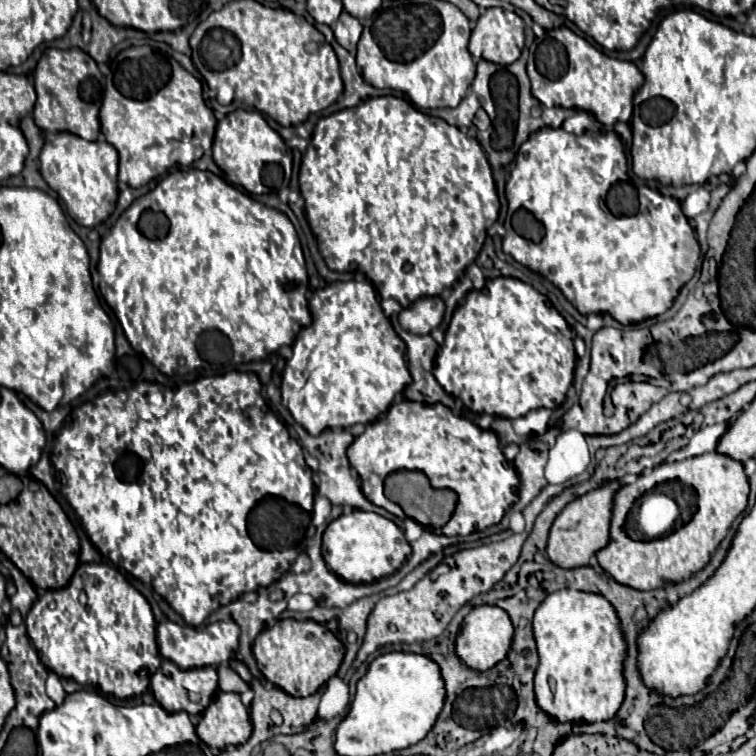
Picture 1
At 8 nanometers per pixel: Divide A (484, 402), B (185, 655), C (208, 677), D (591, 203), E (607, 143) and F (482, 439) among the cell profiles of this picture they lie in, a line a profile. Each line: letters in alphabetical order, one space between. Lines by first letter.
A
B
C
D E
F

